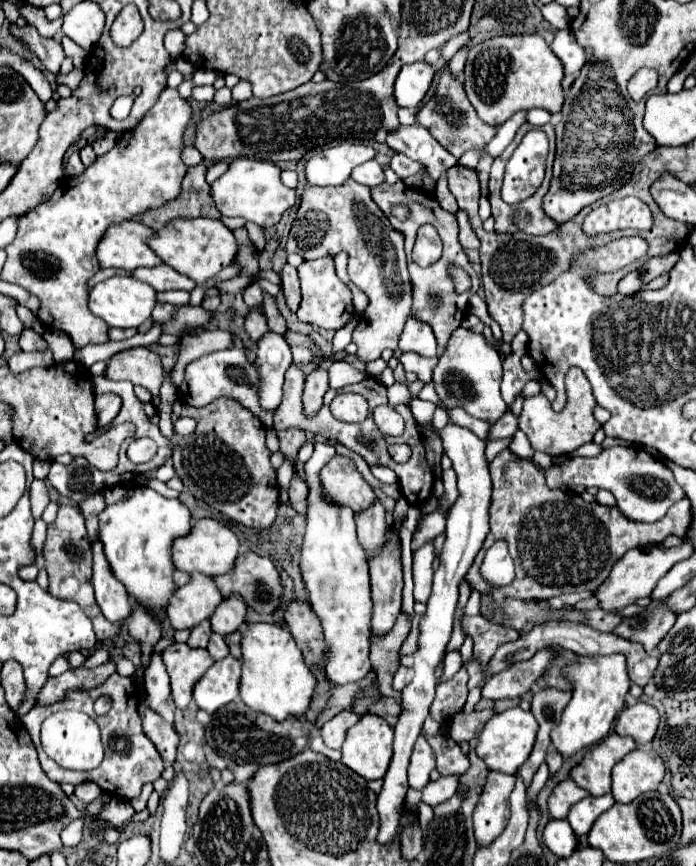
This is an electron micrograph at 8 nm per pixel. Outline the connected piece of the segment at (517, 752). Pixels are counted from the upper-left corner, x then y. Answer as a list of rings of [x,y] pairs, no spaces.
[[[520,707],[508,709],[504,713],[496,713],[490,723],[484,725],[478,743],[476,743],[476,755],[486,763],[488,771],[504,771],[514,773],[530,755],[534,739],[536,739],[538,723],[530,711],[522,711]]]

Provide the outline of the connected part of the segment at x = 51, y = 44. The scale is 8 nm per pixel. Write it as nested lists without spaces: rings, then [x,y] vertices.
[[[10,25],[10,33],[22,41],[42,63],[44,69],[48,69],[50,73],[60,73],[60,65],[64,61],[64,51],[60,47],[60,43],[56,39],[46,39],[38,33],[36,27],[26,25],[26,27],[16,27]]]

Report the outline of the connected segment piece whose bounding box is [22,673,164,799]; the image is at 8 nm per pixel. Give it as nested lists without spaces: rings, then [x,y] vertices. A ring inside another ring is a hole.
[[[118,673],[110,675],[106,679],[106,683],[102,683],[100,687],[94,687],[94,689],[88,689],[88,691],[80,691],[80,689],[72,689],[68,691],[68,695],[64,695],[62,701],[56,701],[52,705],[36,705],[28,715],[24,715],[22,719],[26,731],[30,733],[32,737],[32,743],[36,745],[38,749],[38,757],[40,757],[40,765],[44,769],[44,773],[56,781],[56,783],[72,783],[72,785],[80,785],[84,781],[92,781],[96,783],[98,787],[102,787],[102,791],[106,791],[108,795],[112,797],[122,797],[122,799],[134,799],[140,795],[140,789],[144,783],[152,783],[156,781],[162,771],[164,771],[164,761],[160,757],[160,753],[156,751],[154,743],[144,735],[142,731],[142,723],[140,723],[140,717],[138,717],[138,693],[136,693],[136,685],[130,677],[122,677]],[[100,695],[110,695],[114,705],[110,709],[108,715],[104,717],[98,717],[92,709],[94,701],[100,697]],[[62,709],[76,709],[76,711],[84,711],[88,713],[100,727],[100,733],[102,733],[102,745],[104,745],[104,753],[106,753],[106,765],[104,760],[102,765],[92,771],[92,773],[64,773],[64,769],[60,769],[42,749],[40,745],[40,725],[42,721],[56,713],[56,711],[62,711]]]

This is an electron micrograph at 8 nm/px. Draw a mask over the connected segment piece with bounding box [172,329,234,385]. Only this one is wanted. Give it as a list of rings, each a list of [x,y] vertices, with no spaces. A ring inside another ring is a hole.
[[[206,331],[200,335],[188,335],[182,337],[180,343],[180,357],[178,363],[174,365],[172,371],[172,381],[174,384],[180,385],[184,380],[184,370],[186,365],[194,359],[200,359],[202,355],[214,353],[214,349],[228,349],[232,347],[232,335],[228,331]]]

